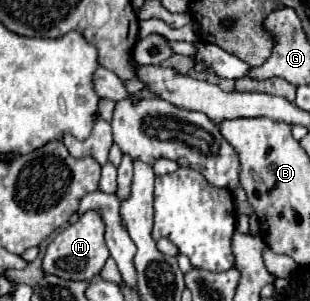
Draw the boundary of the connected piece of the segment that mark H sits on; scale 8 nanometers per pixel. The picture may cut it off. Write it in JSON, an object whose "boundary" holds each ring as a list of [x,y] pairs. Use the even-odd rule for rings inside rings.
{"boundary":[[[89,210],[83,216],[79,216],[75,224],[67,226],[63,232],[55,236],[43,258],[43,268],[45,274],[55,274],[67,280],[91,280],[99,276],[107,258],[109,258],[109,250],[105,244],[105,222],[99,216],[99,212]]]}

